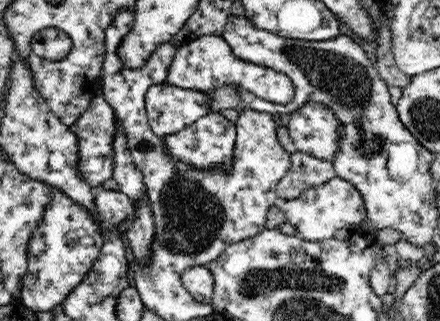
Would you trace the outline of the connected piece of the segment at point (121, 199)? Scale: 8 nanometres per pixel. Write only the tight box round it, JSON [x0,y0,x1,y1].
[95,189,133,227]

